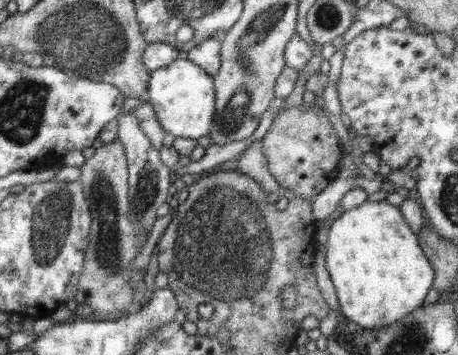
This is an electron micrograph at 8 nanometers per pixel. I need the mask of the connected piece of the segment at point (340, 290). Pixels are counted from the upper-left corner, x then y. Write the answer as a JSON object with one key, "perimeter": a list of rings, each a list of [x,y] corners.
{"perimeter":[[[365,199],[359,207],[343,212],[341,216],[335,218],[328,232],[325,265],[330,274],[331,282],[333,282],[333,286],[335,286],[335,294],[338,297],[337,300],[340,305],[340,310],[348,321],[353,321],[353,323],[357,323],[357,325],[361,325],[363,328],[380,328],[394,321],[401,320],[405,314],[411,313],[411,311],[423,304],[427,292],[432,288],[436,274],[433,267],[431,267],[430,261],[425,257],[424,249],[420,246],[419,240],[419,237],[415,235],[413,230],[405,223],[400,208],[389,204],[385,200],[372,202]]]}

